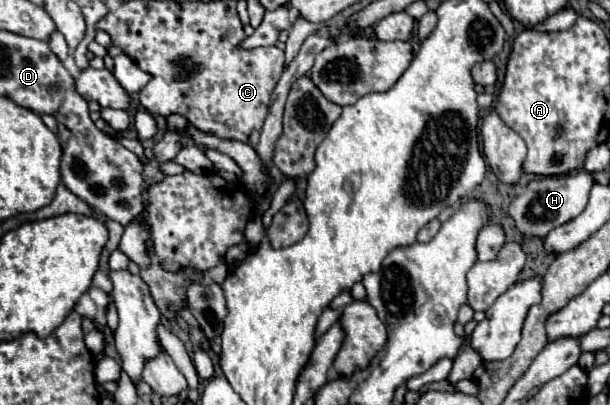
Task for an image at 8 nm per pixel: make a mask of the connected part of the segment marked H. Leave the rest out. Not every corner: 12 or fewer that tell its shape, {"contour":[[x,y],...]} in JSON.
{"contour":[[584,169],[534,179],[508,215],[524,239],[584,211],[594,179]]}

